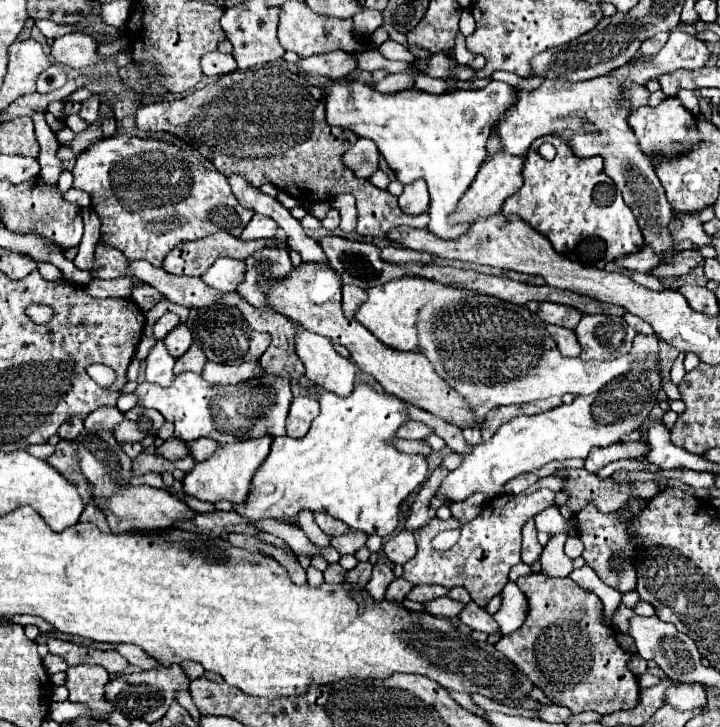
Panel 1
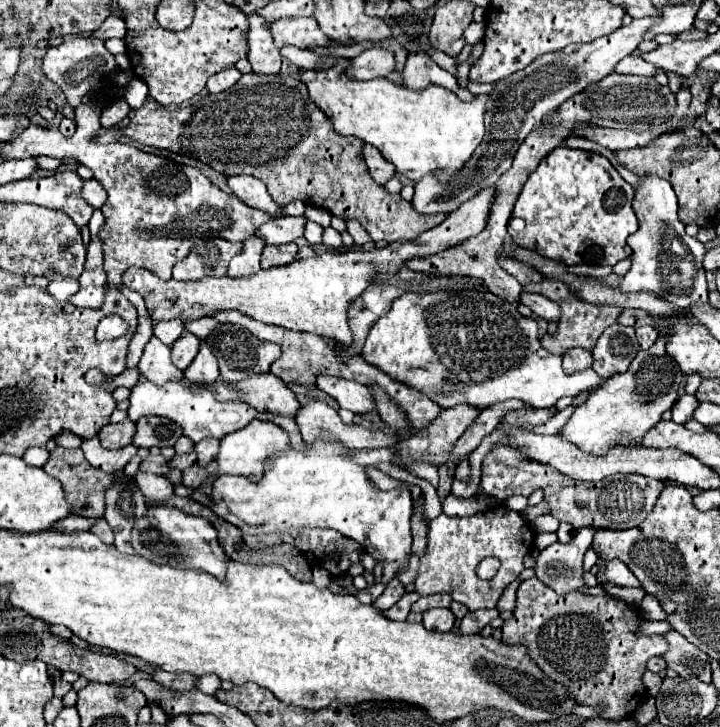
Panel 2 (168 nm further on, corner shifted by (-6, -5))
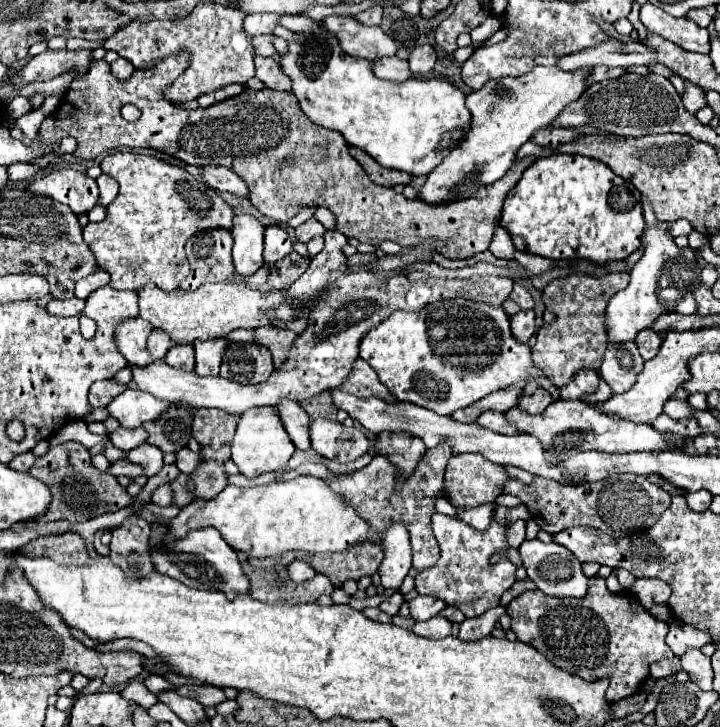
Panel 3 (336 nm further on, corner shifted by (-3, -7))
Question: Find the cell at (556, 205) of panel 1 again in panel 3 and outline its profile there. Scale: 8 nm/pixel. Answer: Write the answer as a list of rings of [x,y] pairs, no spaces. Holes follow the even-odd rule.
[[[550,155],[536,159],[524,173],[516,187],[508,193],[500,225],[512,237],[518,251],[548,257],[548,259],[586,259],[596,265],[606,265],[610,261],[624,261],[630,253],[640,247],[640,233],[644,231],[640,191],[628,181],[612,173],[608,165],[598,159],[584,155]]]

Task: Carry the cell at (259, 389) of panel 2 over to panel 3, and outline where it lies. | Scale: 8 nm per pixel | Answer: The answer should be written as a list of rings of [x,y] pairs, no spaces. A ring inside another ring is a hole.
[[[282,397],[280,403],[276,405],[276,411],[284,423],[284,429],[286,433],[290,435],[290,439],[294,441],[296,449],[310,449],[310,441],[308,441],[308,413],[292,399],[288,397]]]

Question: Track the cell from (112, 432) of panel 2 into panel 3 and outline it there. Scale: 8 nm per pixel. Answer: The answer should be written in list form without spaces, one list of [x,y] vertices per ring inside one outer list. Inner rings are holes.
[[[118,427],[114,433],[108,435],[108,439],[114,443],[114,447],[130,451],[130,449],[134,449],[134,447],[138,447],[146,441],[146,433],[144,433],[142,427],[136,427],[136,429]]]

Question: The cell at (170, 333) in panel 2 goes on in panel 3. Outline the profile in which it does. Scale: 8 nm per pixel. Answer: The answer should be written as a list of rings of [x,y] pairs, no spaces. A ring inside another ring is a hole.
[[[154,329],[150,339],[148,339],[148,351],[152,353],[152,357],[164,359],[164,355],[168,353],[170,347],[172,347],[172,341],[170,341],[168,333],[162,329]]]

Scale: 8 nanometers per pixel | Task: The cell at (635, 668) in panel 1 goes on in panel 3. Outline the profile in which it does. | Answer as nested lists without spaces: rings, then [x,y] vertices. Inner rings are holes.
[[[672,657],[672,659],[664,659],[664,661],[658,661],[656,665],[652,665],[650,675],[656,679],[662,679],[668,675],[676,675],[678,671],[680,671],[680,659]]]

